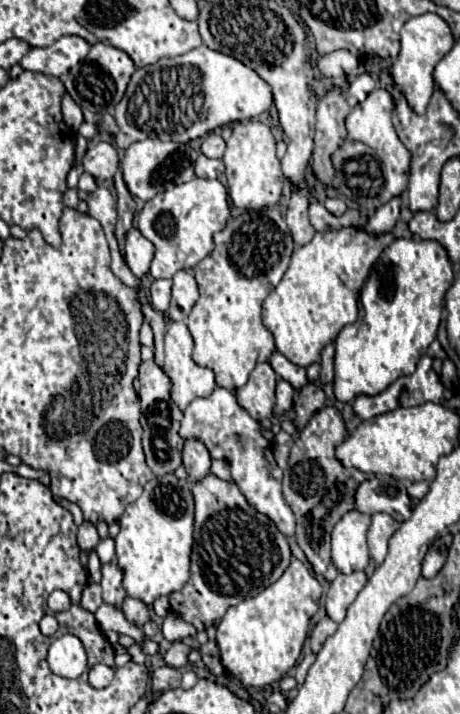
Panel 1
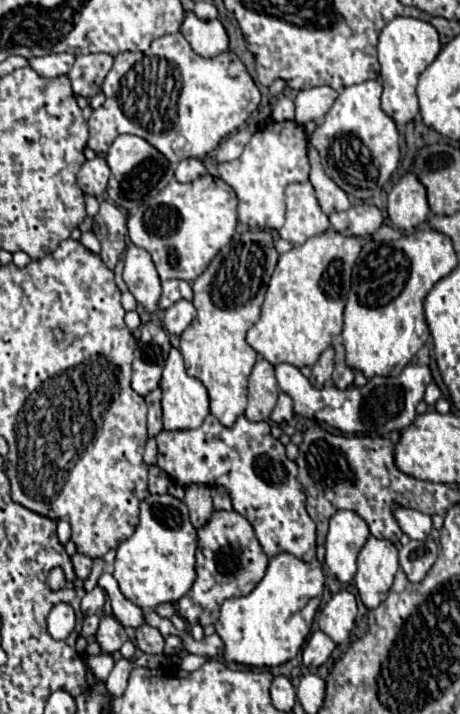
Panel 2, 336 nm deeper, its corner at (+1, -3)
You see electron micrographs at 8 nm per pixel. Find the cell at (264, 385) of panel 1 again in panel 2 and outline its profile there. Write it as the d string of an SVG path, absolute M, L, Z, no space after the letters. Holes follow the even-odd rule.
M257 359L249 375L249 403L245 409L245 417L251 421L269 421L269 415L277 403L277 393L279 387L273 365L265 359Z

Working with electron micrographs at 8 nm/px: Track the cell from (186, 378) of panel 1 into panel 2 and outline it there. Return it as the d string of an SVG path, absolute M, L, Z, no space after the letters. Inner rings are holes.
M171 349L163 377L161 377L161 391L163 391L163 425L169 431L175 429L195 429L203 423L203 419L209 415L209 395L203 383L191 375L187 375L183 367L183 357L179 349Z

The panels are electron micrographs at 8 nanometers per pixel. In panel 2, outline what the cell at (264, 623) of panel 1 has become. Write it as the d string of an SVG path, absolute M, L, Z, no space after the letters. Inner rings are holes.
M293 555L271 557L261 583L245 597L227 599L215 623L217 635L225 643L225 661L247 667L277 667L293 659L311 631L313 617L323 595L323 571Z

